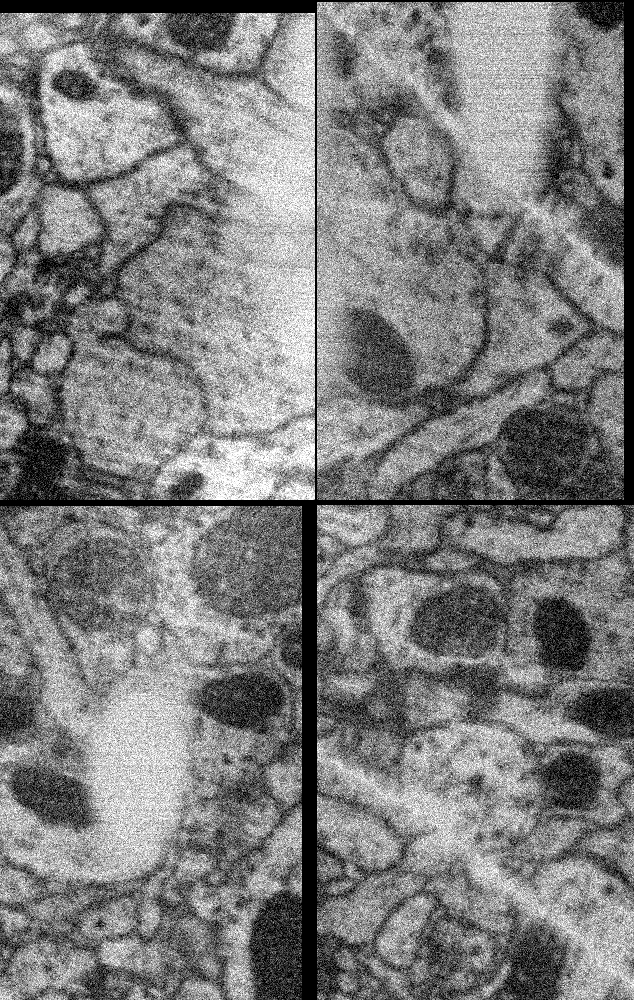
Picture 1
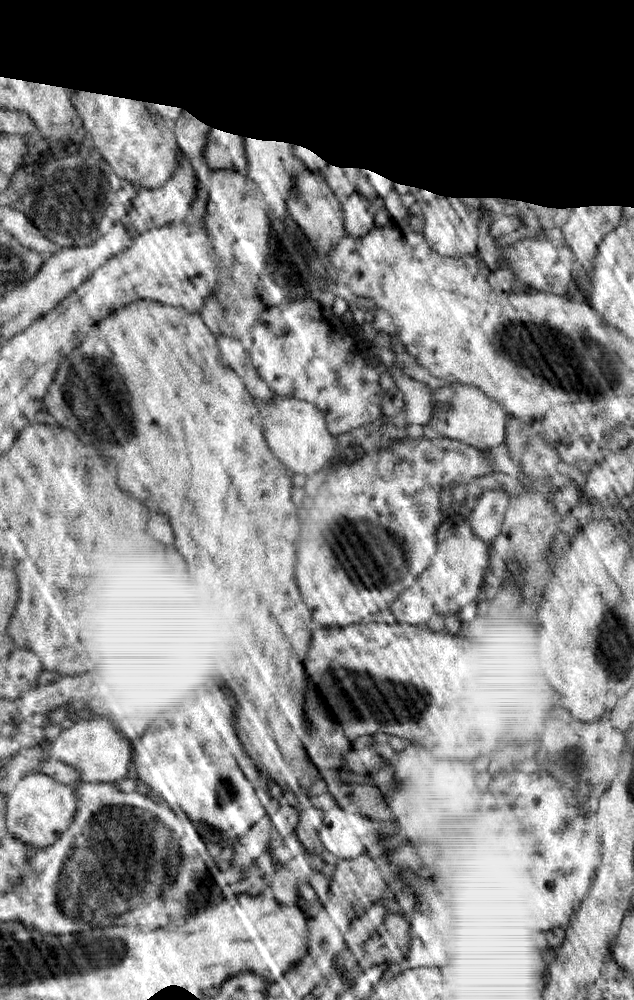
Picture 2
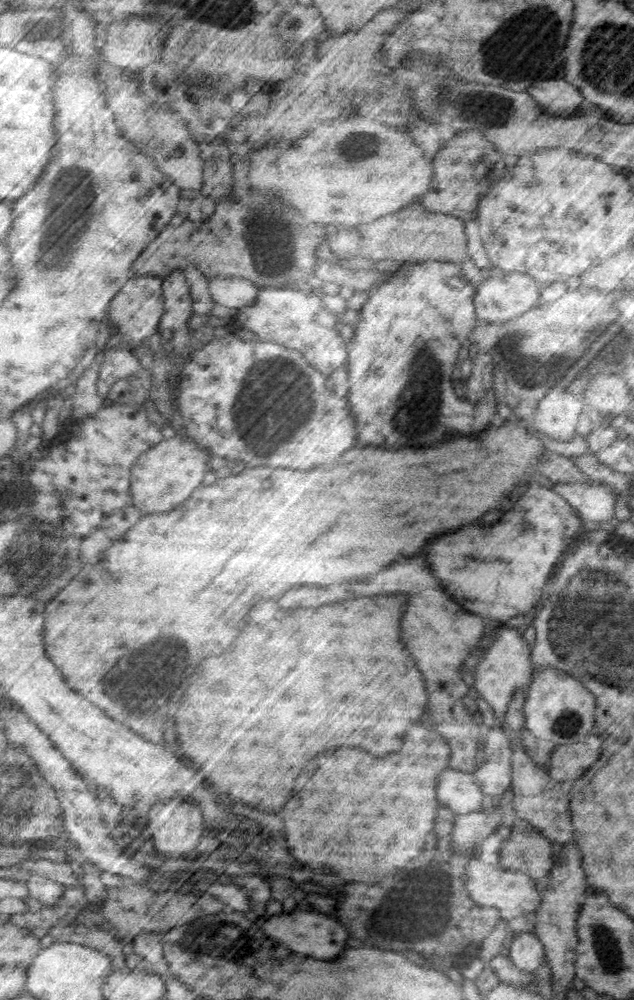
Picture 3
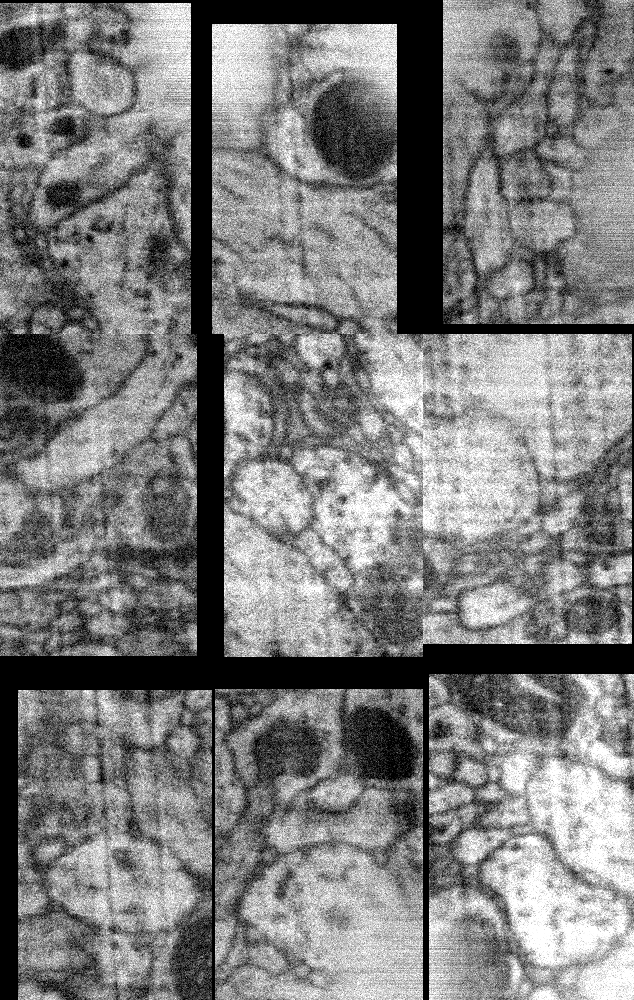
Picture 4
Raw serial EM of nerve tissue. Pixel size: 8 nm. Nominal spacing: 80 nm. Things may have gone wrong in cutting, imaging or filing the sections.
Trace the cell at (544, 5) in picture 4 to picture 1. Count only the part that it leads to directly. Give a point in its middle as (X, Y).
(66, 223)

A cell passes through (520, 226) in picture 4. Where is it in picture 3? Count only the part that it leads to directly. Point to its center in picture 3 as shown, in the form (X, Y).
(514, 895)

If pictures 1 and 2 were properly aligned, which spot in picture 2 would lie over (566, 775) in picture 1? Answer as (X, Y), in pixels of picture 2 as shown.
(578, 766)

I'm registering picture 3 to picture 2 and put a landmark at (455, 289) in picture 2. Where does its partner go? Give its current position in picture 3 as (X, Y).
(3, 338)

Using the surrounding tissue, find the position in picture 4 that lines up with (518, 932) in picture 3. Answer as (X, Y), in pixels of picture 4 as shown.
(530, 262)

